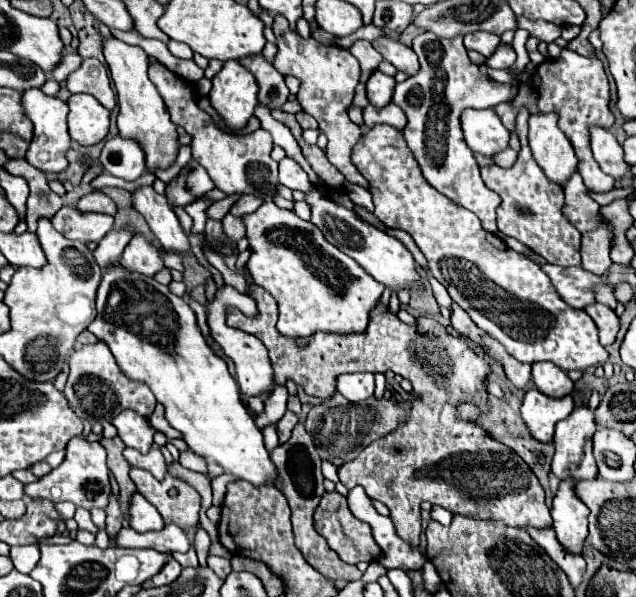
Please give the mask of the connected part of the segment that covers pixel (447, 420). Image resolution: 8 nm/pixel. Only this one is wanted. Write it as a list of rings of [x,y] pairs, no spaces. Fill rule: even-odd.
[[[246,266],[244,276],[248,282],[246,294],[256,302],[258,314],[246,318],[240,310],[228,308],[226,322],[232,328],[258,336],[266,344],[274,370],[270,392],[276,384],[286,386],[286,380],[294,380],[308,396],[326,400],[336,392],[338,374],[346,372],[386,374],[392,370],[412,382],[414,404],[410,420],[384,436],[384,444],[376,444],[376,458],[356,458],[352,464],[344,464],[338,470],[344,486],[364,486],[370,500],[380,500],[388,506],[390,518],[402,540],[419,546],[422,500],[440,504],[452,514],[484,520],[494,518],[516,528],[528,524],[534,528],[552,526],[550,510],[544,502],[544,488],[526,462],[514,454],[514,450],[494,440],[478,422],[456,416],[456,406],[460,402],[470,402],[482,412],[490,408],[486,378],[492,370],[466,340],[448,334],[448,330],[432,318],[416,318],[414,324],[404,324],[388,306],[378,302],[362,334],[346,338],[340,338],[340,334],[312,334],[310,338],[302,338],[302,342],[290,342],[290,338],[276,330],[278,304],[274,298],[252,282]],[[472,502],[484,506],[458,506]]]

